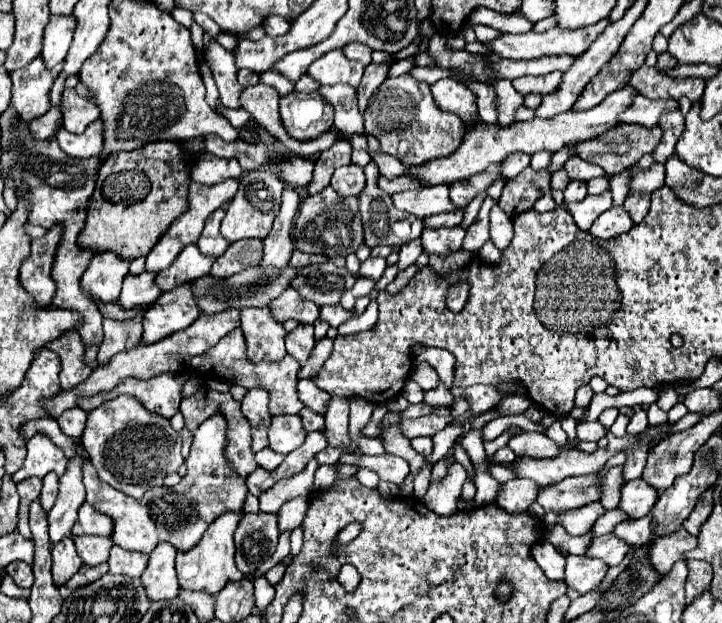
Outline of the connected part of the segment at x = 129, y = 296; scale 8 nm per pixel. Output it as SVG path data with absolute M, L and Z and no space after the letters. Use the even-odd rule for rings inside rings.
M142 272L140 276L128 274L122 284L122 294L118 298L120 304L124 304L124 308L132 308L132 306L156 302L162 290L156 286L154 278L156 278L156 272Z

